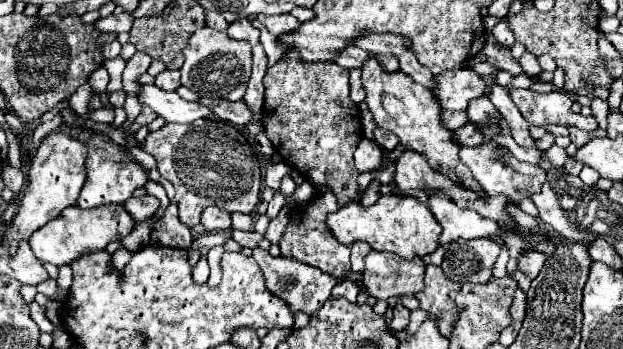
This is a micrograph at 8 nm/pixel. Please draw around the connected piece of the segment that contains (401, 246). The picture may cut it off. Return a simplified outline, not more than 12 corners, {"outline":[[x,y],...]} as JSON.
{"outline":[[380,196],[328,214],[336,240],[424,258],[440,224],[416,198]]}

